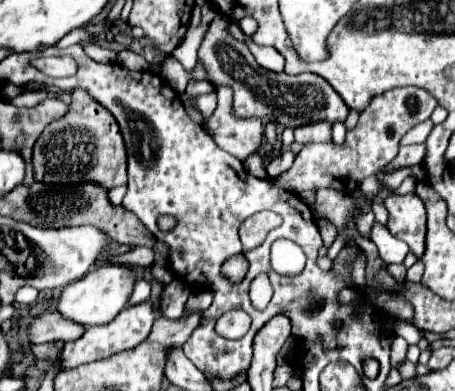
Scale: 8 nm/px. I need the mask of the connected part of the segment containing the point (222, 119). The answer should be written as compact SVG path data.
M231 87L217 89L219 105L211 119L203 125L213 141L239 161L245 161L253 151L261 147L261 119L239 119L231 113L233 90Z

